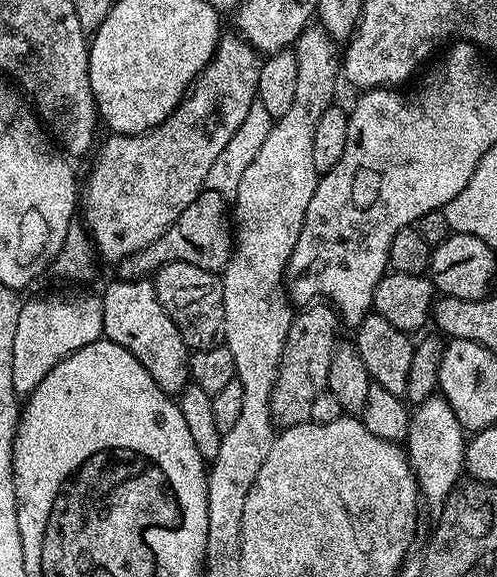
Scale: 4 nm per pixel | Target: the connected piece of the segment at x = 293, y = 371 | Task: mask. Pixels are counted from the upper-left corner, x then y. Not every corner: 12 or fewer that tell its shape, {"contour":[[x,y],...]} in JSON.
{"contour":[[326,301],[290,322],[270,398],[279,428],[326,390],[340,316]]}

